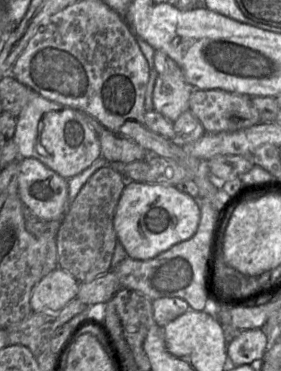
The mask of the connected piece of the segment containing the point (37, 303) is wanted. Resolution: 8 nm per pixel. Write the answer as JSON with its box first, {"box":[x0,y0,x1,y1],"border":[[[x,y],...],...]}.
{"box":[30,267,80,312],"border":[[[57,267],[32,288],[30,306],[33,312],[55,312],[77,297],[80,283]]]}

